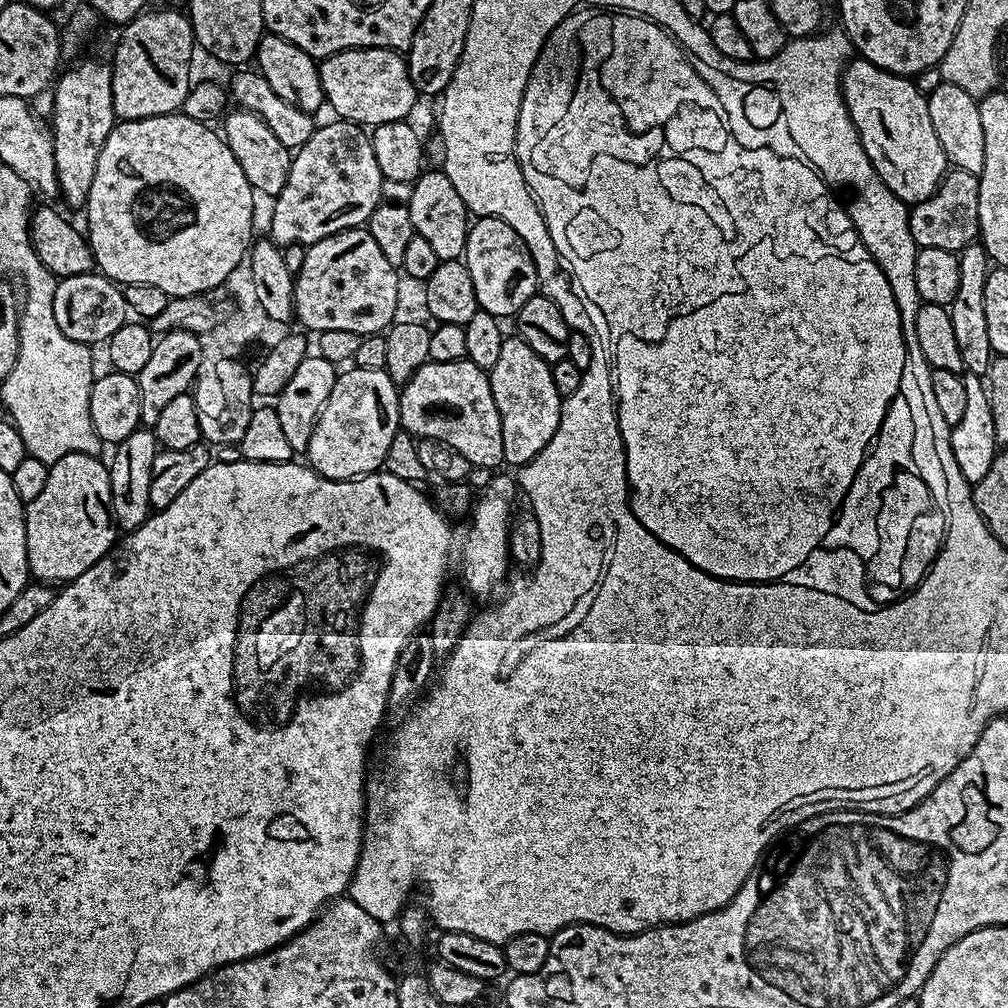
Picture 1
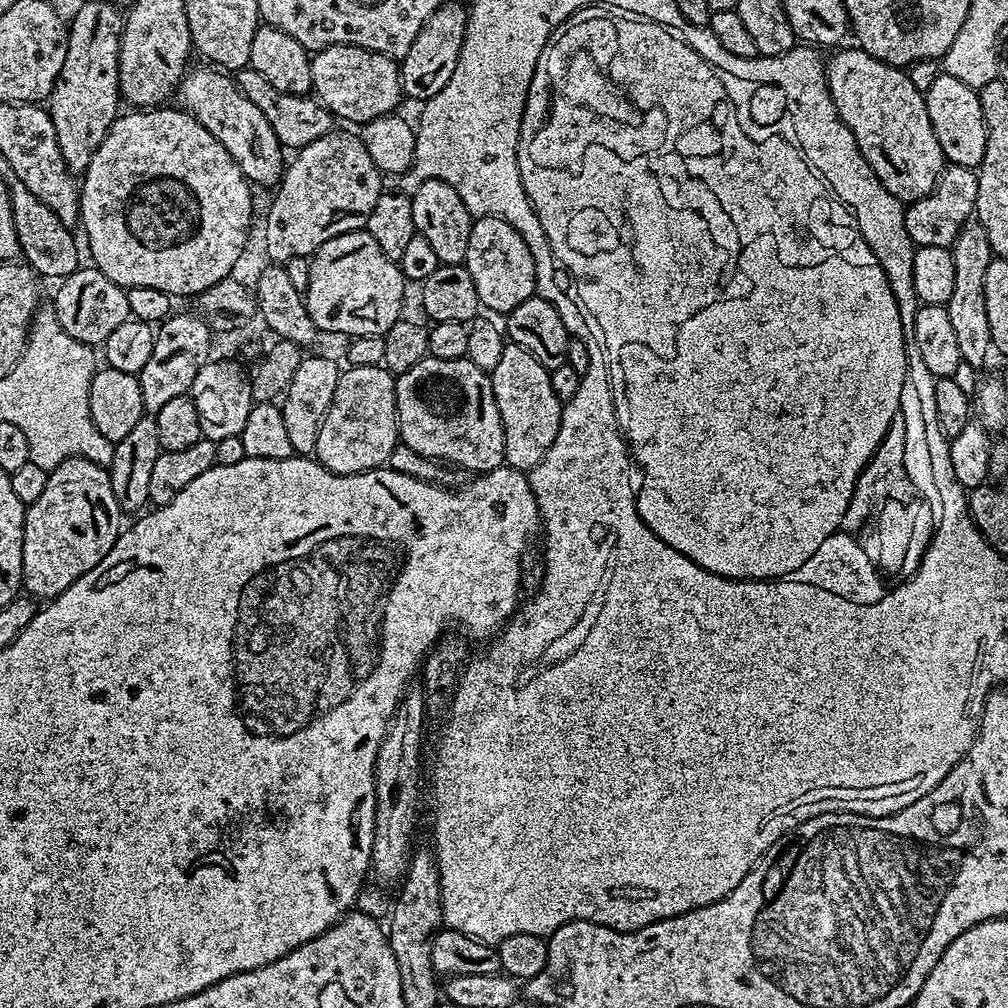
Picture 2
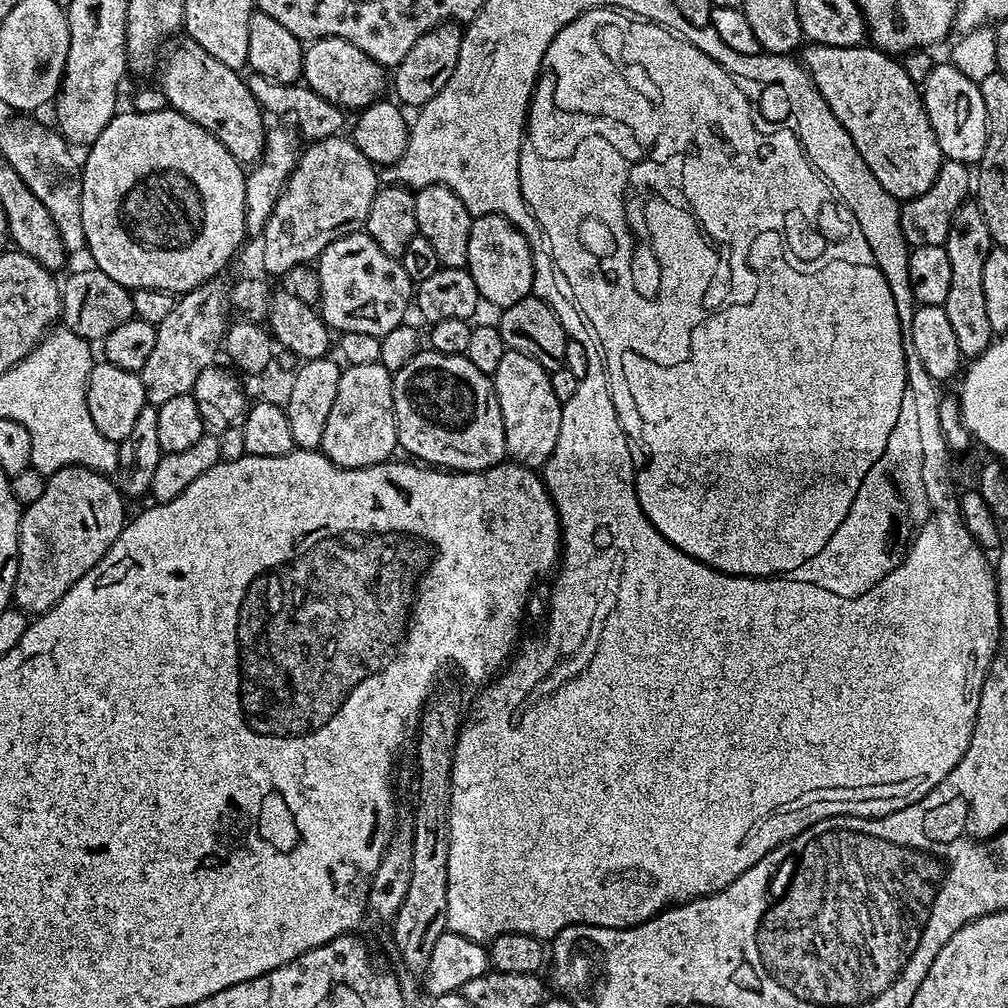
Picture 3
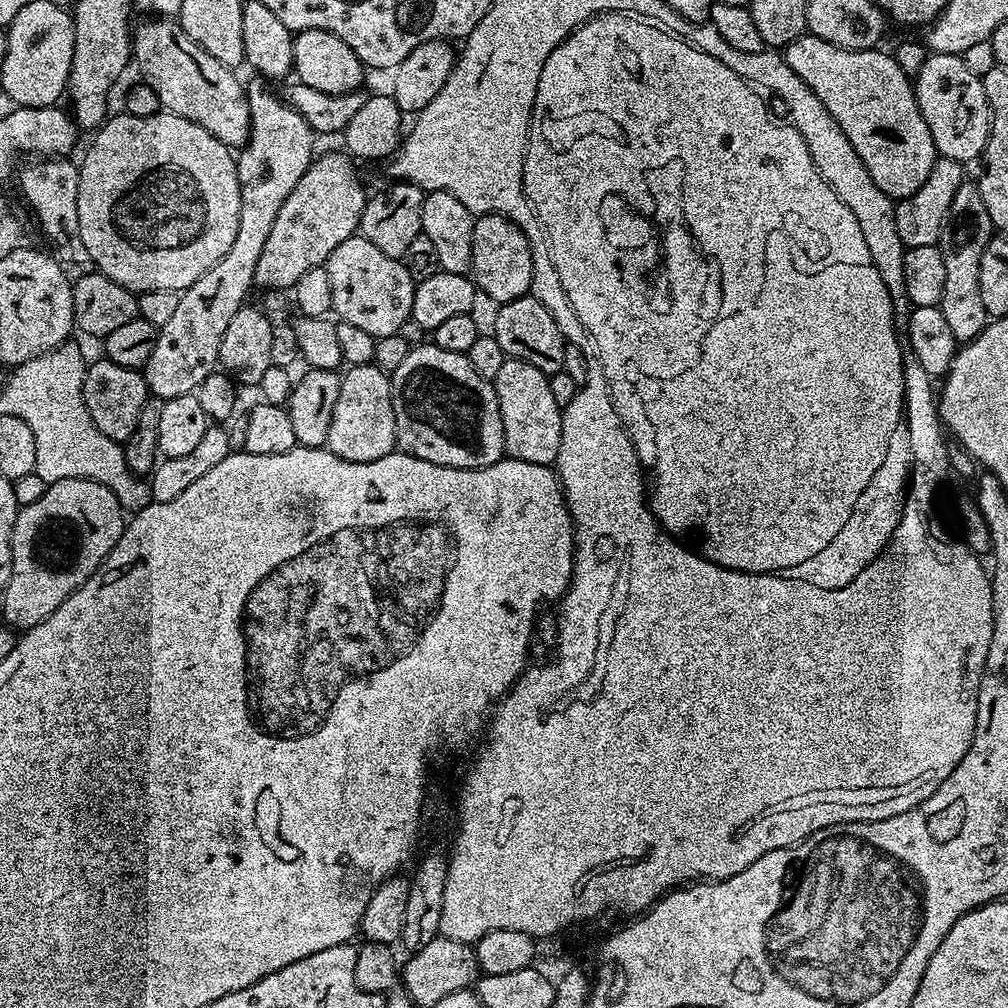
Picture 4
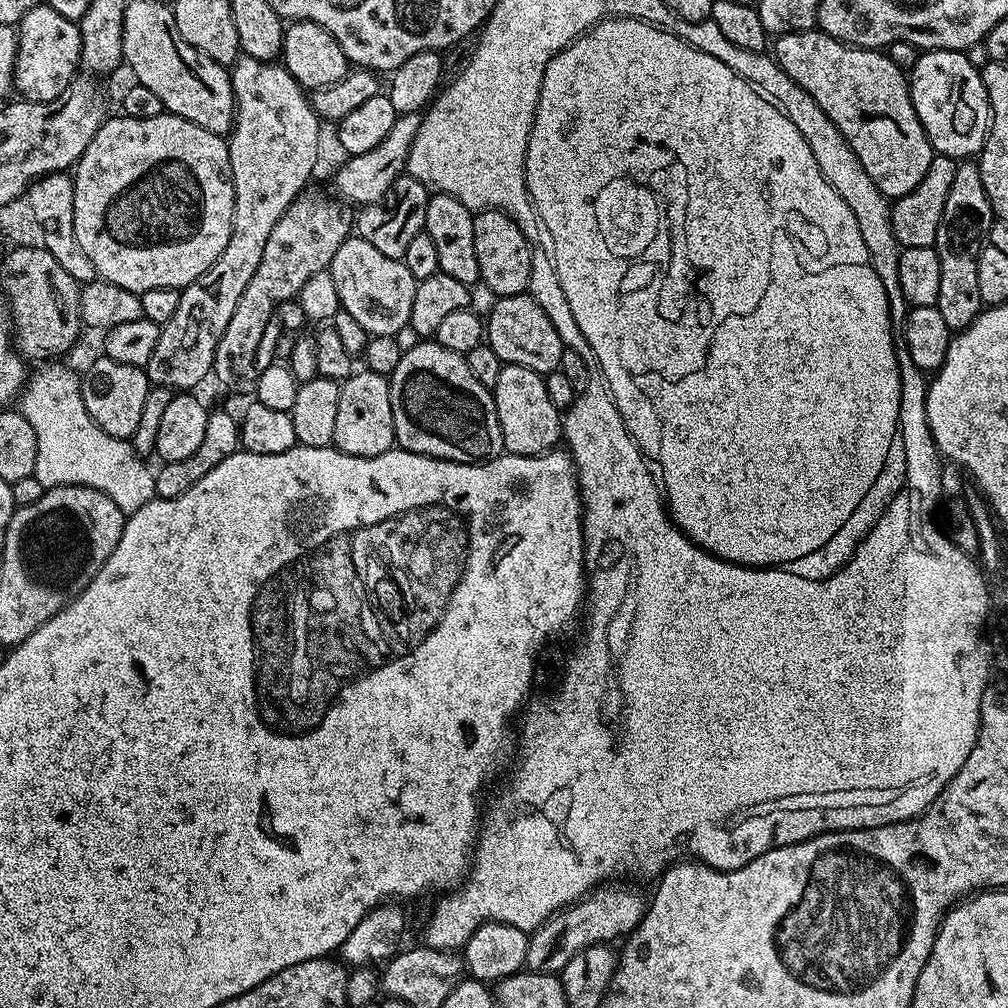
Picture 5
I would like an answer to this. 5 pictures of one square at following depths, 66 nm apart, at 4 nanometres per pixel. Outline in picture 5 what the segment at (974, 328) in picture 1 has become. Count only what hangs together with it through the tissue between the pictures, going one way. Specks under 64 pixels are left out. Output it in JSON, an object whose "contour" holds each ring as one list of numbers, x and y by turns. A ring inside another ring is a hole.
{"contour":[[972,158,957,163,954,182,950,182,950,192,946,194,946,204,942,206,942,218,934,245,941,270,935,307,942,314,949,330,965,328,982,311,976,257,993,223,992,204,988,200,986,186,982,186,979,163]]}

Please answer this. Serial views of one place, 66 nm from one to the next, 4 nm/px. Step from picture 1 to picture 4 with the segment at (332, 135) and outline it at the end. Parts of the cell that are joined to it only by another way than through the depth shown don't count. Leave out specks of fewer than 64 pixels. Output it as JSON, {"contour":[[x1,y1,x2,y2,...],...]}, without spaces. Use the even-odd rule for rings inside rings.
{"contour":[[340,152,317,155,306,174,298,178,298,186,290,190,290,198,282,202,282,210,278,210,278,218,274,218,274,230,266,237,266,246,262,246,262,255,254,270,257,289,292,290,302,274,323,265,346,238,357,235,366,191,356,173,353,157]]}

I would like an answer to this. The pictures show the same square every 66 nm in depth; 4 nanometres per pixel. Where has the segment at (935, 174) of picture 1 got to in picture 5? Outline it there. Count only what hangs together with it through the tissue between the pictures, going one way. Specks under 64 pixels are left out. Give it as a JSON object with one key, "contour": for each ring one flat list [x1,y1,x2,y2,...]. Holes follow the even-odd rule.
{"contour":[[819,30,788,32,775,37,776,65,787,74,828,115,830,122,852,148,862,164,862,170,870,176,870,182,878,186,882,195,889,198,905,196,918,186,933,158,932,143,926,138,922,122,918,122,912,100,908,97,908,80,905,73,883,51,871,48,854,48,841,40,830,38]]}

